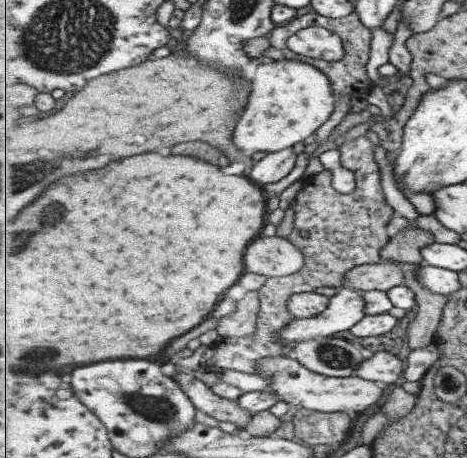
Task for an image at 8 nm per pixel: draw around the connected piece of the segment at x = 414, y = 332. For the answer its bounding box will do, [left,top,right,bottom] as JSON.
[395,263,449,351]

